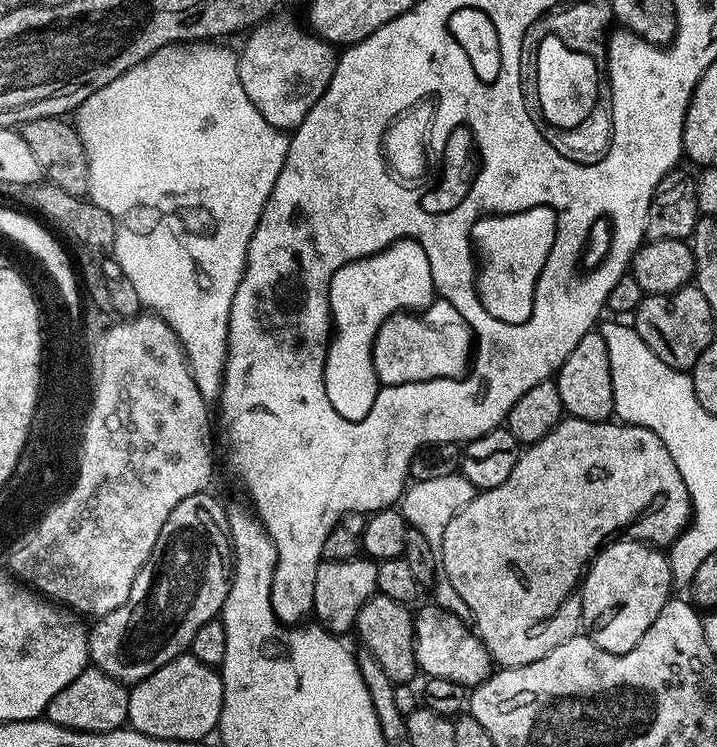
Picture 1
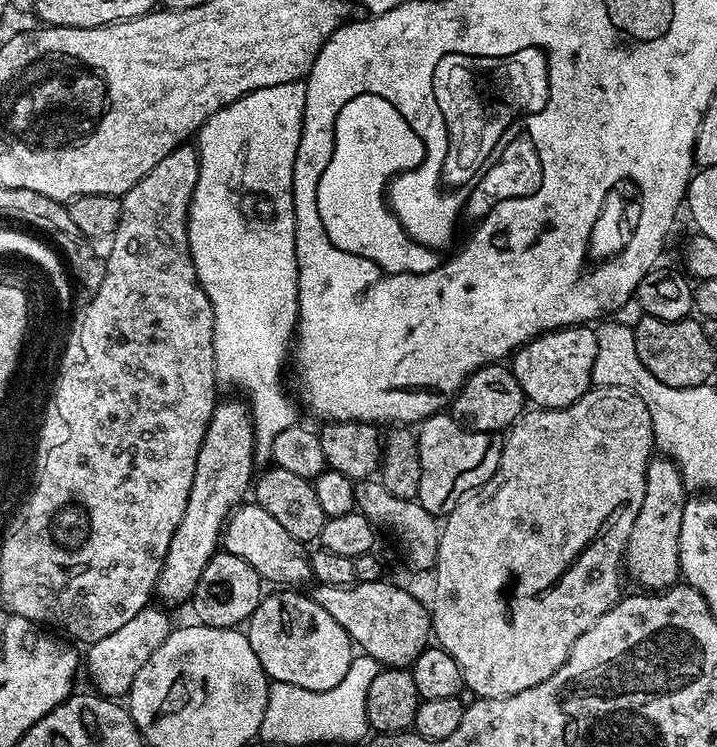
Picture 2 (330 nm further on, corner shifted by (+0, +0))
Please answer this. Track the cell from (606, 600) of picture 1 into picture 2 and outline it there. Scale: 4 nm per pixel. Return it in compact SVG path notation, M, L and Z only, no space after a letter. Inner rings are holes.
M667 458L649 460L644 501L640 508L635 509L632 528L627 529L626 572L644 587L641 589L663 590L677 583L680 576L680 531L685 499L686 485L680 477L676 461Z

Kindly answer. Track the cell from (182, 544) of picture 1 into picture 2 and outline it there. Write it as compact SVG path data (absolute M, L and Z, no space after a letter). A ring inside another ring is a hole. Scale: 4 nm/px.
M221 399L206 426L206 434L198 450L198 462L194 466L194 482L190 486L186 514L182 514L182 522L178 522L178 530L174 530L174 538L170 538L170 550L156 580L154 596L161 605L191 601L198 578L202 578L202 570L206 570L210 558L221 547L228 517L232 515L233 508L245 499L244 491L247 488L249 491L253 483L256 439L252 414L243 399L236 399Z

